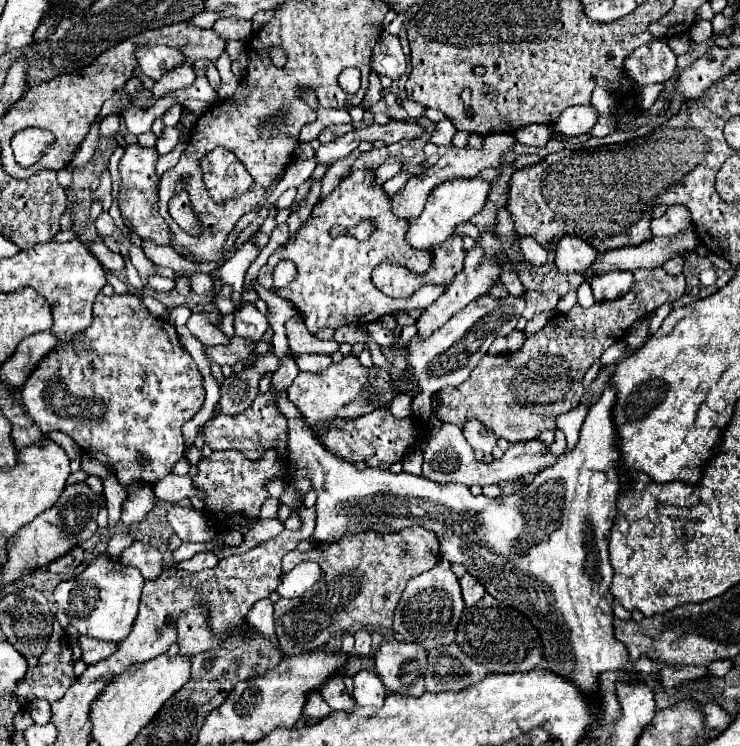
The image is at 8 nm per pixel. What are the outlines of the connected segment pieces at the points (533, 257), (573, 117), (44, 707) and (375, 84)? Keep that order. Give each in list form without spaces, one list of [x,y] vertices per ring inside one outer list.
[[[530,236],[522,238],[520,248],[522,248],[522,252],[524,252],[526,260],[530,260],[534,266],[542,266],[542,264],[546,262],[548,252],[546,252],[538,242],[534,242],[534,238],[530,238]]]
[[[592,104],[588,106],[570,106],[562,116],[554,122],[554,128],[558,134],[564,136],[580,136],[594,128],[598,120],[598,112]]]
[[[34,700],[26,706],[30,716],[34,718],[36,724],[46,724],[50,722],[50,704],[46,700]]]
[[[372,72],[370,74],[370,78],[368,78],[368,88],[366,88],[366,96],[364,96],[364,100],[362,100],[362,108],[366,110],[366,108],[370,108],[372,104],[376,104],[376,102],[380,102],[382,100],[382,84],[380,84],[380,76],[376,74],[376,72]]]

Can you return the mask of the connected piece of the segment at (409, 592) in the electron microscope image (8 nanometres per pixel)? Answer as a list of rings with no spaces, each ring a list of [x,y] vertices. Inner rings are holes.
[[[440,558],[438,564],[412,578],[398,602],[398,608],[394,612],[394,630],[400,634],[406,642],[416,642],[426,650],[432,650],[442,644],[454,642],[456,636],[456,624],[460,620],[460,614],[464,610],[464,600],[460,594],[460,582],[450,570],[450,562]]]

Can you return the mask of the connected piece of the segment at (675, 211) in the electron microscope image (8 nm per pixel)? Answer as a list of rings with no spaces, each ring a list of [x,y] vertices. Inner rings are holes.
[[[668,206],[666,214],[652,220],[654,236],[676,236],[678,232],[686,232],[690,228],[690,212],[684,206]]]

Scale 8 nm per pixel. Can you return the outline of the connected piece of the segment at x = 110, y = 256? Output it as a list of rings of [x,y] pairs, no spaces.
[[[94,240],[94,244],[92,244],[92,254],[102,262],[102,266],[108,270],[108,272],[120,272],[120,270],[124,270],[124,258],[120,256],[120,254],[114,254],[114,252],[110,252],[104,244],[102,244],[102,240]]]

